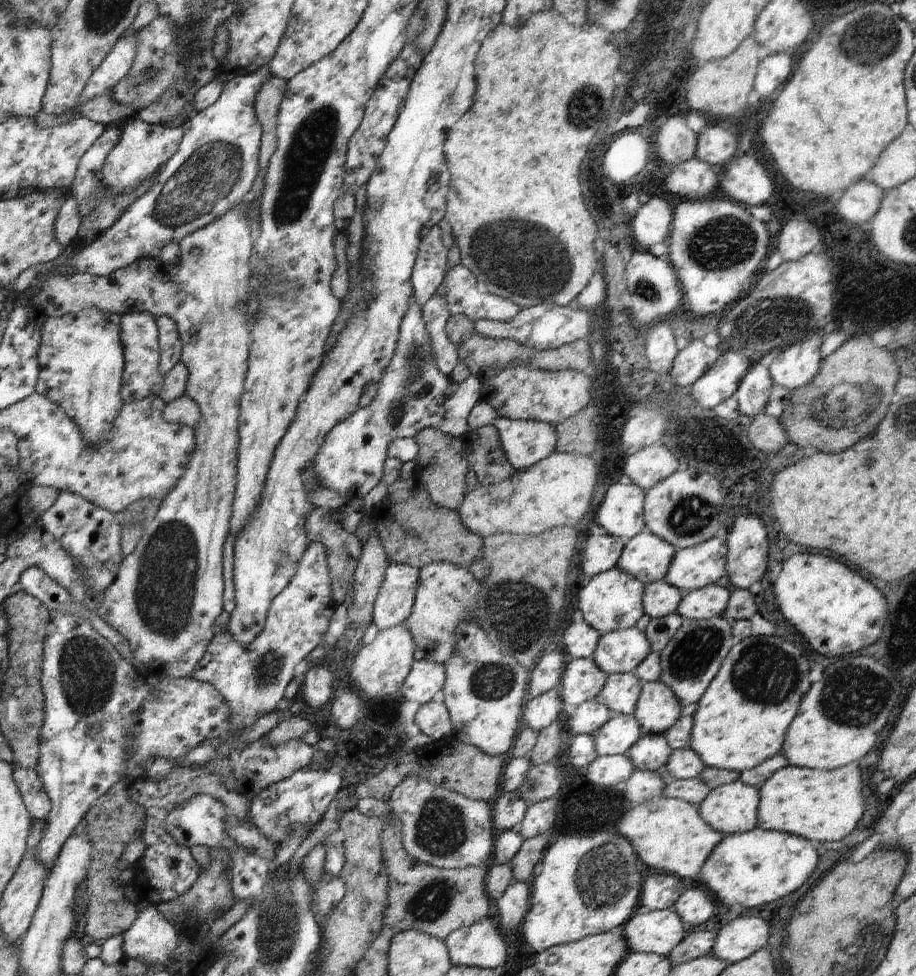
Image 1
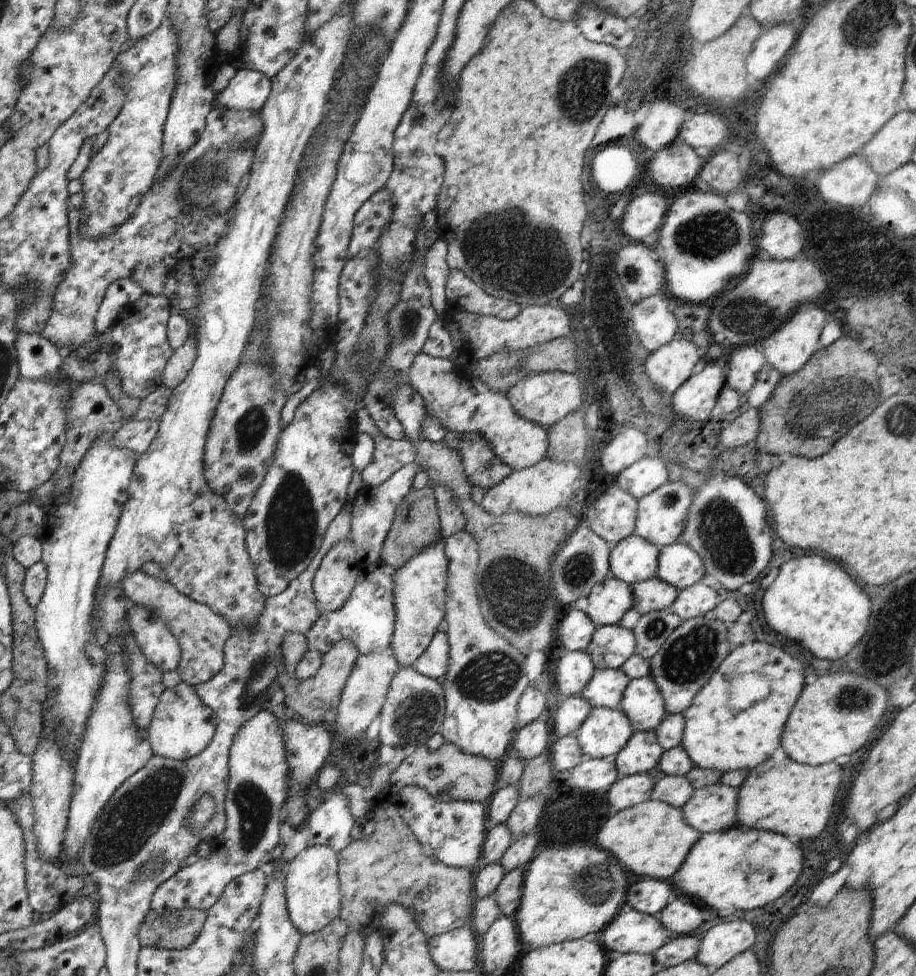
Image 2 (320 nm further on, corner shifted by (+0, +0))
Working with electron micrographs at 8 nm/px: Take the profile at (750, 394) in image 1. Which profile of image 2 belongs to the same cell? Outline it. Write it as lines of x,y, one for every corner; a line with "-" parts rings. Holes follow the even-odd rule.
740,345
730,350
730,354
724,361
728,371
726,384
738,391
742,396
753,387
758,372
767,363
764,353
758,345

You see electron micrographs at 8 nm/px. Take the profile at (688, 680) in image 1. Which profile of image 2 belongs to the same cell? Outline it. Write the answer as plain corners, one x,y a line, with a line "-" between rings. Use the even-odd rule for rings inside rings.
696,617
682,621
649,660
650,677
659,688
667,713
683,713
692,704
698,691
718,670
724,657
736,648
728,642
727,630
728,624
716,619
706,620
704,617

